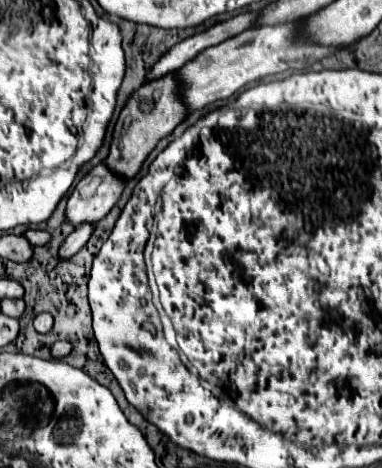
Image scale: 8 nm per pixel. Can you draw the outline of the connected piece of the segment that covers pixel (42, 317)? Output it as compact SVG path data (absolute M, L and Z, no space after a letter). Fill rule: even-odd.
M40 313L34 317L34 329L38 333L48 333L52 329L52 325L54 325L54 319L50 313Z

